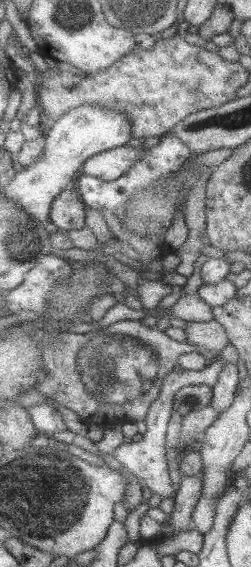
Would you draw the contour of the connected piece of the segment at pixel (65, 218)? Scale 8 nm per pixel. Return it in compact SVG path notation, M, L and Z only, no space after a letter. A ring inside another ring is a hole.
M69 188L55 201L52 210L52 222L66 233L87 226L88 204L82 199L80 193L75 193Z

